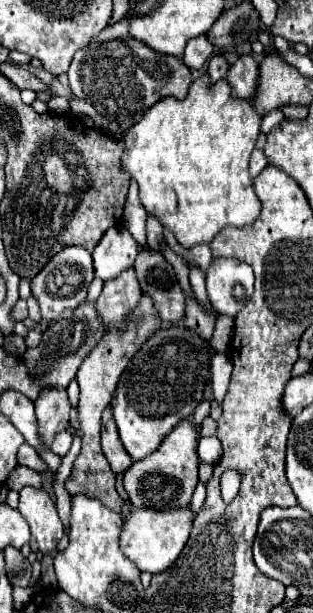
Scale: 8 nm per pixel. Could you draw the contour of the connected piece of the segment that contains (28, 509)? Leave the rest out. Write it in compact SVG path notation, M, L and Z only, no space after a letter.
M40 487L20 489L18 511L26 519L31 535L37 542L39 553L43 555L52 553L60 537L64 535L64 527L58 517L56 503L48 495L48 491Z

